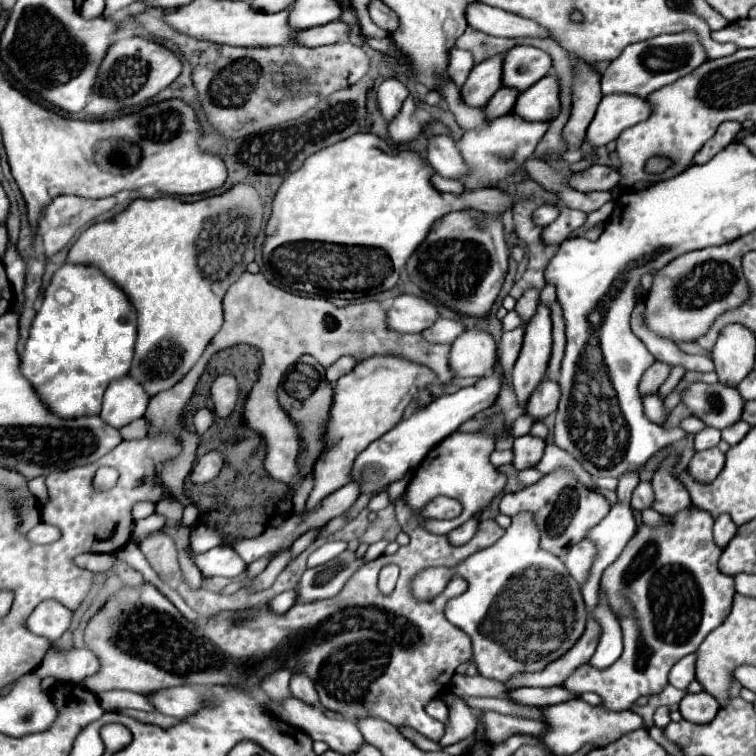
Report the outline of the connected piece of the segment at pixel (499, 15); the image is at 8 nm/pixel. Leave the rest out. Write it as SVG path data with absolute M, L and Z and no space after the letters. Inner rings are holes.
M479 1L469 3L465 13L467 13L467 23L473 29L483 31L487 35L495 35L495 37L549 37L549 33L543 27L537 27L535 21L501 11L497 7L489 7Z

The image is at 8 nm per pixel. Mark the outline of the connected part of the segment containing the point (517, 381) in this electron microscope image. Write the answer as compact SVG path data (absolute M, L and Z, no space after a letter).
M539 303L537 313L525 327L525 339L519 359L513 369L513 387L523 405L531 391L543 381L547 361L551 355L551 311L545 303Z

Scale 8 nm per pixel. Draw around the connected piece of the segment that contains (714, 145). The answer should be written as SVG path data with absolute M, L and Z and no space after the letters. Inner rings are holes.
M725 121L725 123L721 123L719 129L717 129L717 133L695 155L695 163L701 165L701 163L707 163L709 159L713 159L719 151L723 151L729 143L735 141L735 137L737 137L737 133L741 129L743 129L743 125L737 123L737 121Z

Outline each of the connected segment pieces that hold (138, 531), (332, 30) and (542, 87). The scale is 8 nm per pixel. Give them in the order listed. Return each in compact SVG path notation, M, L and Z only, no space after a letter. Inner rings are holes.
M153 513L153 515L145 517L145 519L135 521L135 523L131 525L131 535L133 535L133 541L137 541L137 539L139 539L139 537L143 537L143 535L149 535L149 533L159 531L159 529L163 527L163 523L165 523L165 519L163 519L161 515L157 515L157 513Z
M331 21L327 25L319 25L319 27L313 27L313 29L297 31L293 43L295 45L303 45L303 47L329 45L329 43L345 39L347 31L349 31L349 27L343 21Z
M545 75L535 85L519 93L513 113L525 121L551 121L559 113L557 77Z

